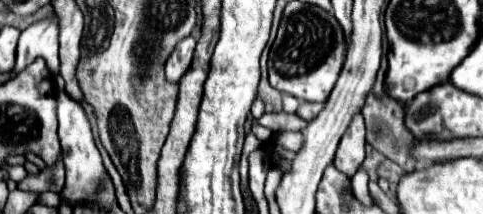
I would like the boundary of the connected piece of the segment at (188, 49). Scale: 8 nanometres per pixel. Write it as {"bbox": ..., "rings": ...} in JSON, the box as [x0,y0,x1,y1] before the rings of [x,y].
{"bbox":[165,35,197,83],"rings":[[[189,35],[189,37],[181,39],[181,41],[175,45],[173,53],[169,55],[169,59],[167,59],[167,63],[165,63],[165,75],[167,75],[167,79],[169,79],[171,83],[179,83],[179,79],[185,75],[185,71],[187,71],[187,67],[191,65],[193,59],[195,43],[197,43],[195,37]]]}

